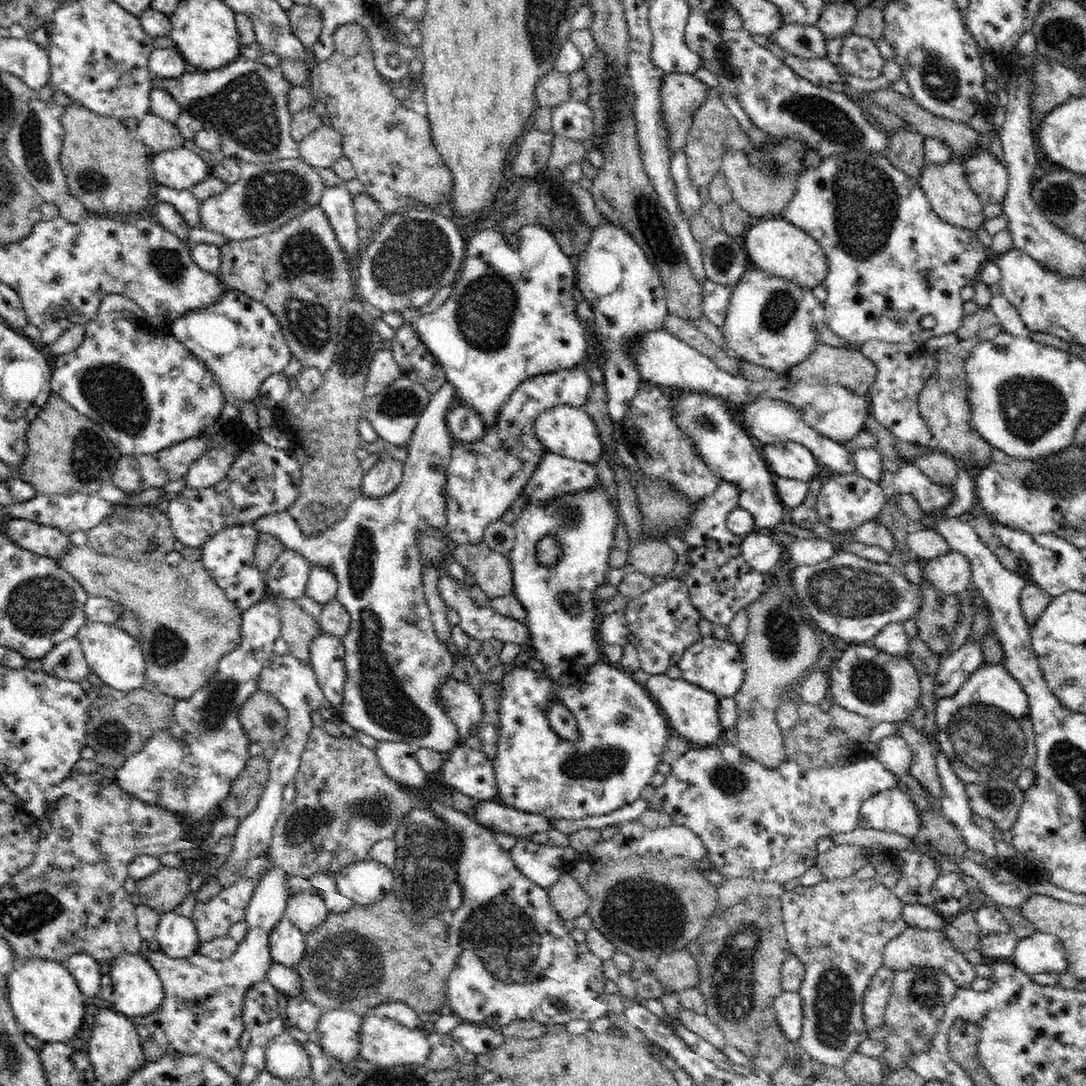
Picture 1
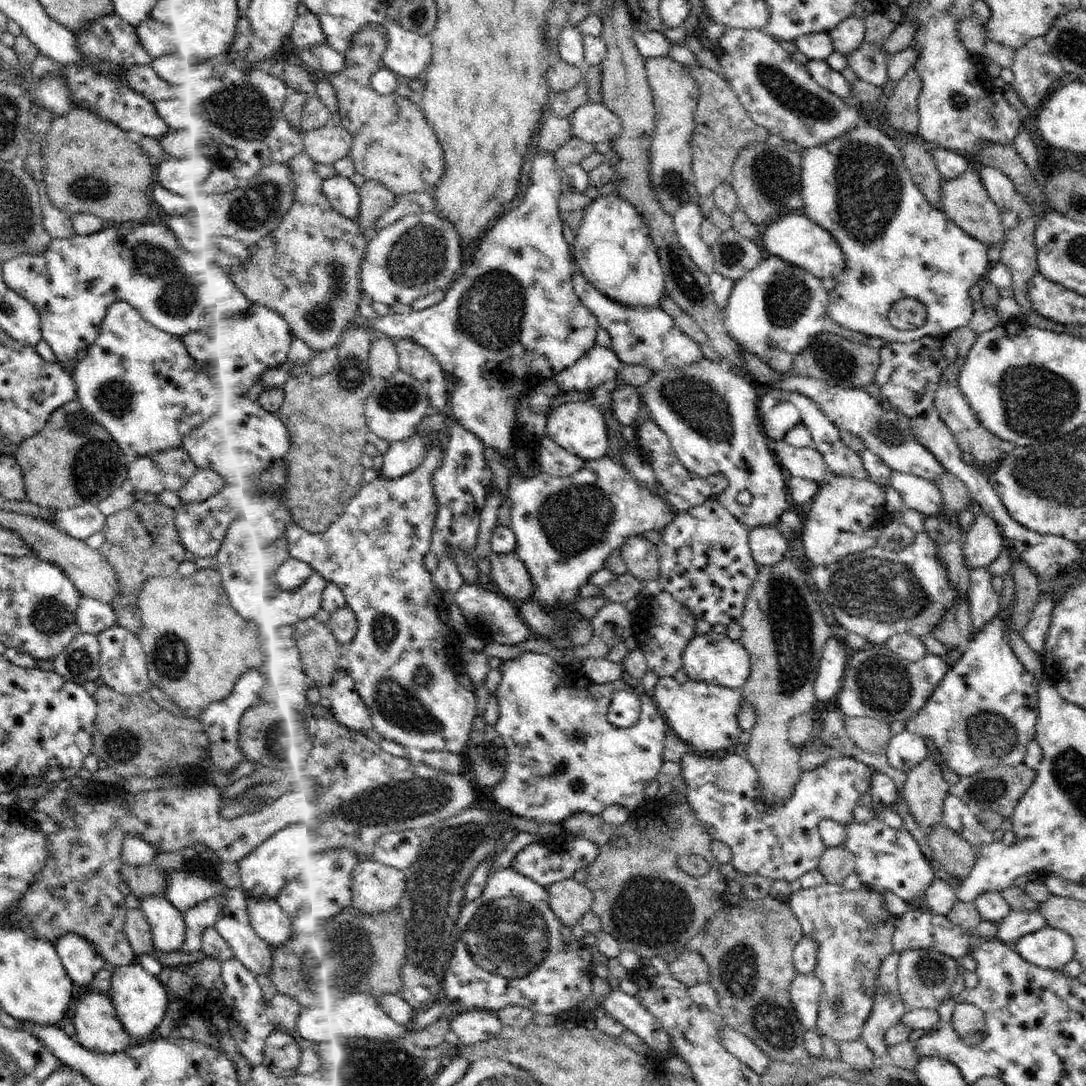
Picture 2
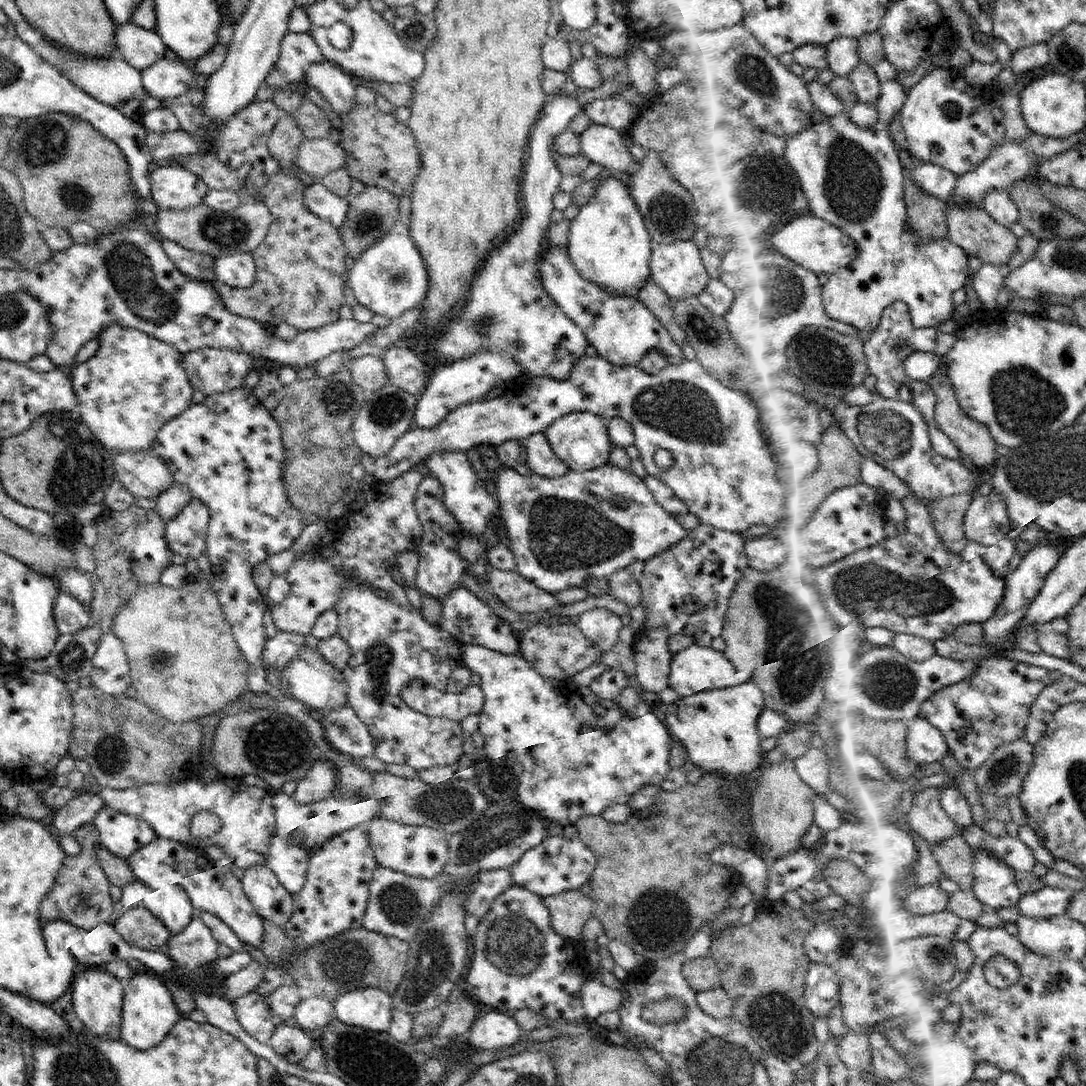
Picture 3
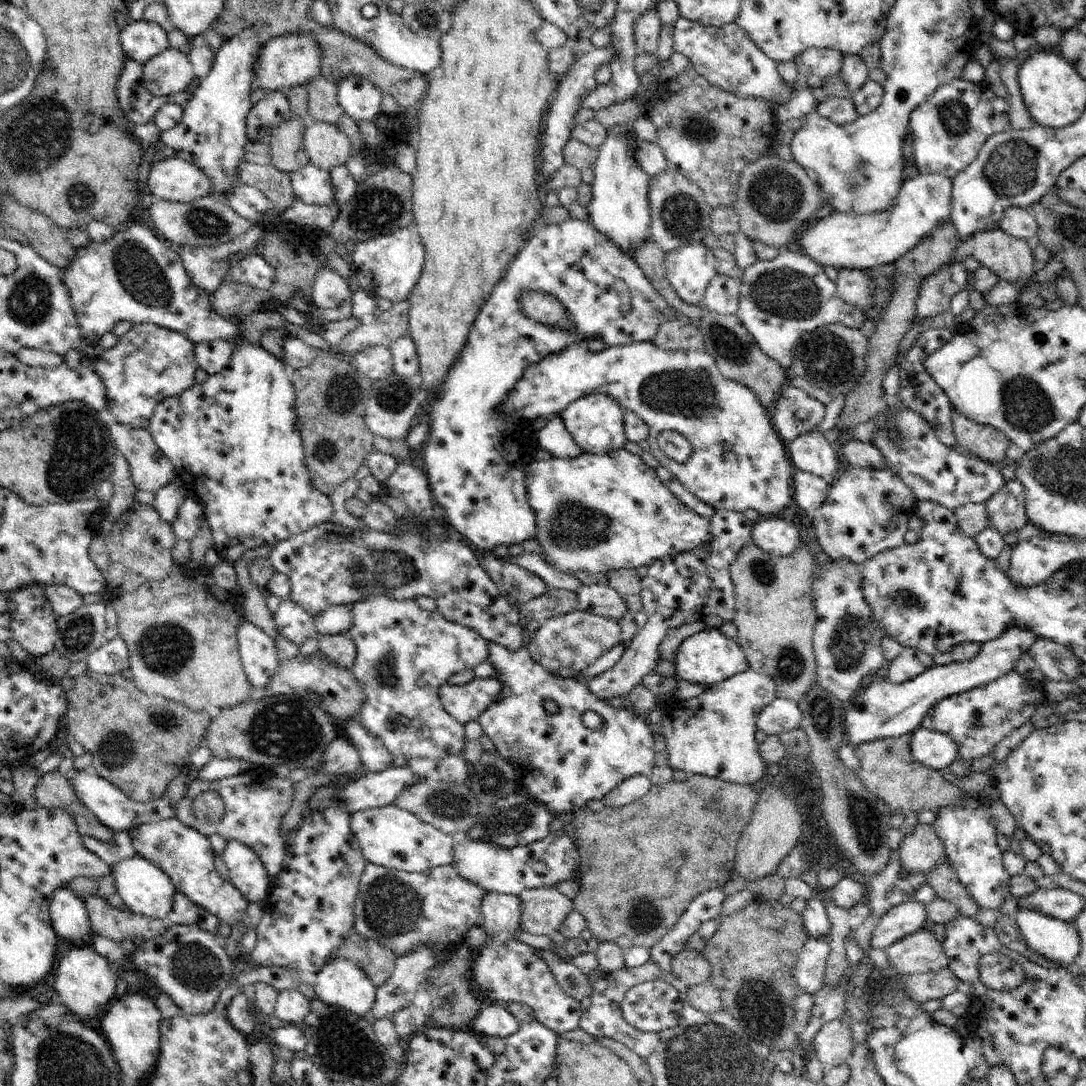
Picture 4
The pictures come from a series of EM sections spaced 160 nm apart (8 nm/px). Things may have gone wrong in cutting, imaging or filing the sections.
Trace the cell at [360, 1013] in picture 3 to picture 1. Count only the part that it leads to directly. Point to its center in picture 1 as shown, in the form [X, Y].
[386, 1044]

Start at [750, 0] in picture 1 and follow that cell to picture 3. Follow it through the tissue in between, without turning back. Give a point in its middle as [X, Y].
[707, 6]

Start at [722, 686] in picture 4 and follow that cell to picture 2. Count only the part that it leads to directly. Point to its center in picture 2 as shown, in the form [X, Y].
[703, 715]

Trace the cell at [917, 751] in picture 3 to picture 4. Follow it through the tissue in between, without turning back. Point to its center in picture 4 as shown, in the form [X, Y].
[933, 749]

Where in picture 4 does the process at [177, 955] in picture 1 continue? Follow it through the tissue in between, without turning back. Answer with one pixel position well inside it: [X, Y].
[145, 889]

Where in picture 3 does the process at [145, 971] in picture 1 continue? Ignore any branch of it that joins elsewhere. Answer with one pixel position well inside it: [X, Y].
[150, 1012]

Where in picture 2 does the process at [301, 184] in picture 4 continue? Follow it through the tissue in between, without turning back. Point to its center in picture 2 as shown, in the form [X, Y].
[343, 195]

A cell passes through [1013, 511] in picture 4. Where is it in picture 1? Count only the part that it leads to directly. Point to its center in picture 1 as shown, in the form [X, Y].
[951, 574]

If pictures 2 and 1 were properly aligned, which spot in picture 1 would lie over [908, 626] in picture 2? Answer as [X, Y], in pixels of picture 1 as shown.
[901, 627]

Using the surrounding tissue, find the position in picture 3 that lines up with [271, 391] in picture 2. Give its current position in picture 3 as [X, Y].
[264, 406]

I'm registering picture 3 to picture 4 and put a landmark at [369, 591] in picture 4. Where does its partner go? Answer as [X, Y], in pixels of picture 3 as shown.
[361, 601]

